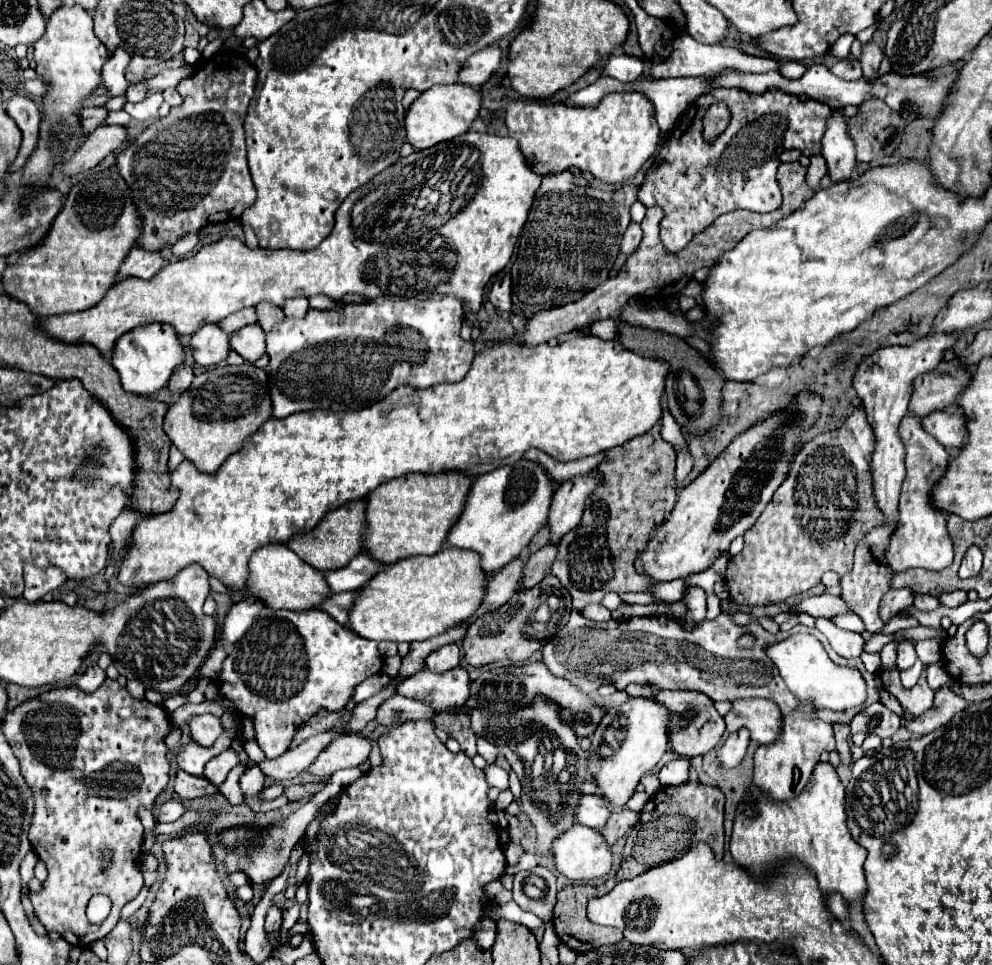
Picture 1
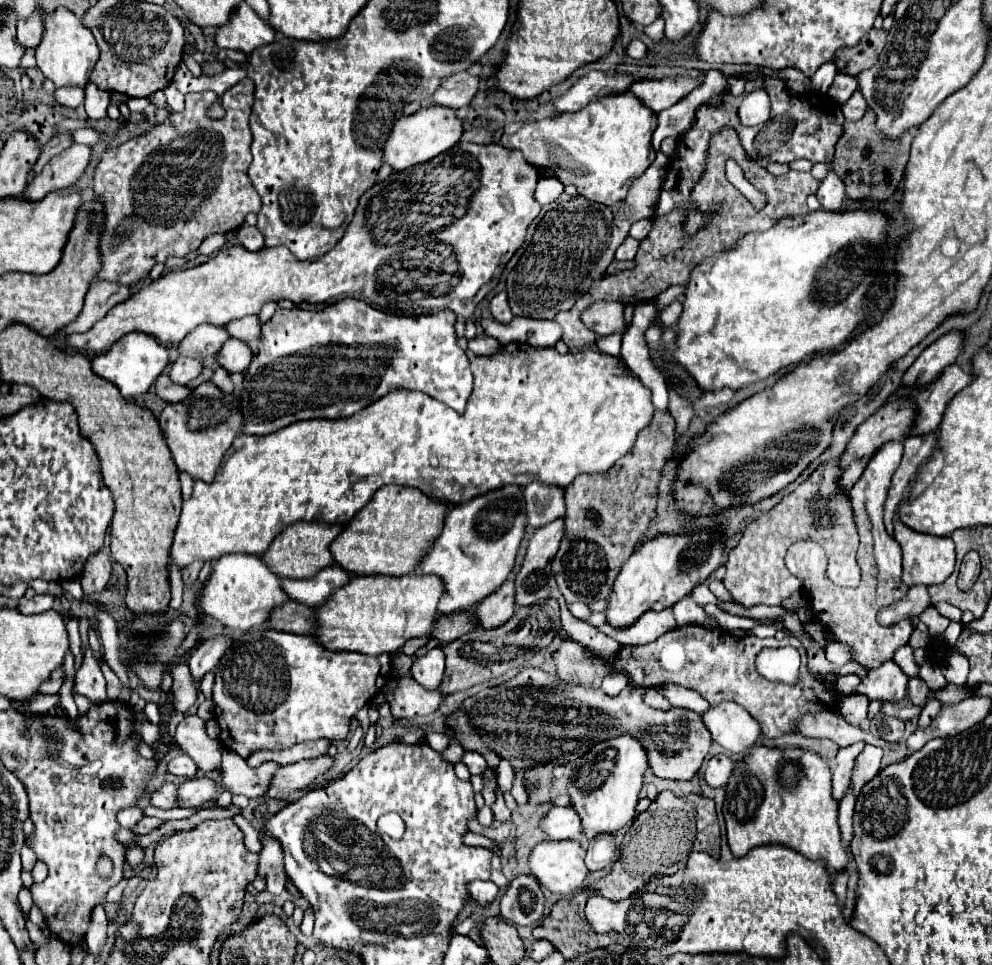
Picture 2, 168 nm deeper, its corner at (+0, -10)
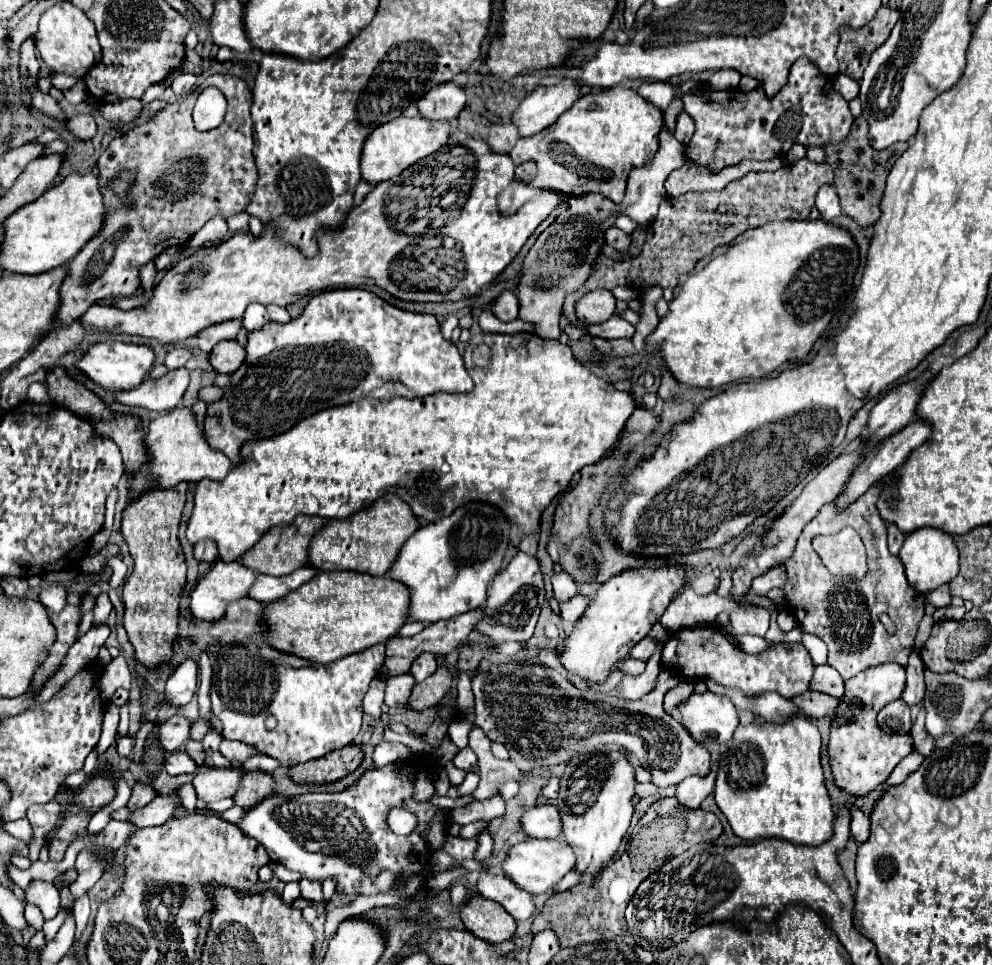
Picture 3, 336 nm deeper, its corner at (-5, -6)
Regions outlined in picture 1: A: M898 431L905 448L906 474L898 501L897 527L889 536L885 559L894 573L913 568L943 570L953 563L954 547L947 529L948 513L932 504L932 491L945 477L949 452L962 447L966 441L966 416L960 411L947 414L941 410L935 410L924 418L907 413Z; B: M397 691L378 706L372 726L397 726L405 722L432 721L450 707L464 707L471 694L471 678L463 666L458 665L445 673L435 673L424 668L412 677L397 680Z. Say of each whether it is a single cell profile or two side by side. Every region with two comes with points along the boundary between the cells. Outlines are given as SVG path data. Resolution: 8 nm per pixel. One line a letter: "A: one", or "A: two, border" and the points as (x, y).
A: two, border (922, 418), (920, 420), (922, 425), (948, 452)
B: two, border (396, 693), (426, 700), (435, 709), (440, 711)

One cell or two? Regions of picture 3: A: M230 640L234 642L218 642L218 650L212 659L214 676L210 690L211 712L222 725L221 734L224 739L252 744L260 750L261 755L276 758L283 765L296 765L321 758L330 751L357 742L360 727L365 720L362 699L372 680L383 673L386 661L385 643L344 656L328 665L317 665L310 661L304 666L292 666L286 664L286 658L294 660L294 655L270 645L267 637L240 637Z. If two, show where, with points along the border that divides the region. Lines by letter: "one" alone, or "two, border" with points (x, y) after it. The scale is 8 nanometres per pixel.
A: one

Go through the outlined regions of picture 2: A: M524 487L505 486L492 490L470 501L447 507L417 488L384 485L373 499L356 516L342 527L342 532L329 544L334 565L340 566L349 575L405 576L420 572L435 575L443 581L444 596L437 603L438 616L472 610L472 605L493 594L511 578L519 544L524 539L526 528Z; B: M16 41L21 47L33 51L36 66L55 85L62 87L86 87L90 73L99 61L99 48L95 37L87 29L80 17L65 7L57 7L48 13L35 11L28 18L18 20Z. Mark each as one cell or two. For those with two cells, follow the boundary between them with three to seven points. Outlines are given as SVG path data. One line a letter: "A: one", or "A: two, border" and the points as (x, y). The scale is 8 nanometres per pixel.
A: two, border (448, 507), (442, 520), (440, 532), (432, 540), (429, 549), (415, 568), (417, 571)
B: two, border (44, 13), (41, 18), (43, 27), (41, 38), (33, 50)

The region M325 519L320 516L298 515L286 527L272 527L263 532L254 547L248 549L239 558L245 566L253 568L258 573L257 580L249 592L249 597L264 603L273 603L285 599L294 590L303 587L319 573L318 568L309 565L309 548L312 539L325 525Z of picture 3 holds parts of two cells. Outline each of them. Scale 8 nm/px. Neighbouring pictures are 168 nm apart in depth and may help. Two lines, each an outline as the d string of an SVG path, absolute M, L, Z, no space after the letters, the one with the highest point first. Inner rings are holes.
M298 515L286 527L272 527L267 532L263 532L254 547L244 552L239 561L260 574L274 576L291 574L309 563L309 548L312 539L315 538L314 534L324 527L325 521L320 516Z
M307 564L291 574L274 576L258 573L257 580L249 592L249 597L264 603L285 599L294 590L303 587L319 573L318 568Z

